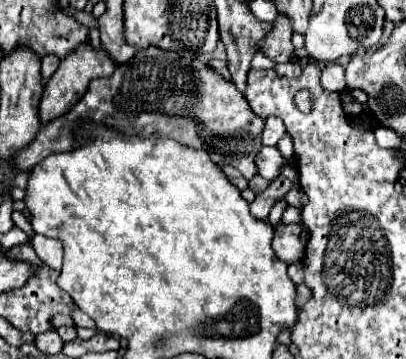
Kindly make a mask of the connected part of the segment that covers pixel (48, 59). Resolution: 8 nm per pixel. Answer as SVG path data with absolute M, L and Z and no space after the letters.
M44 56L42 58L42 76L44 76L44 82L56 72L58 64L60 64L60 58L58 56Z

